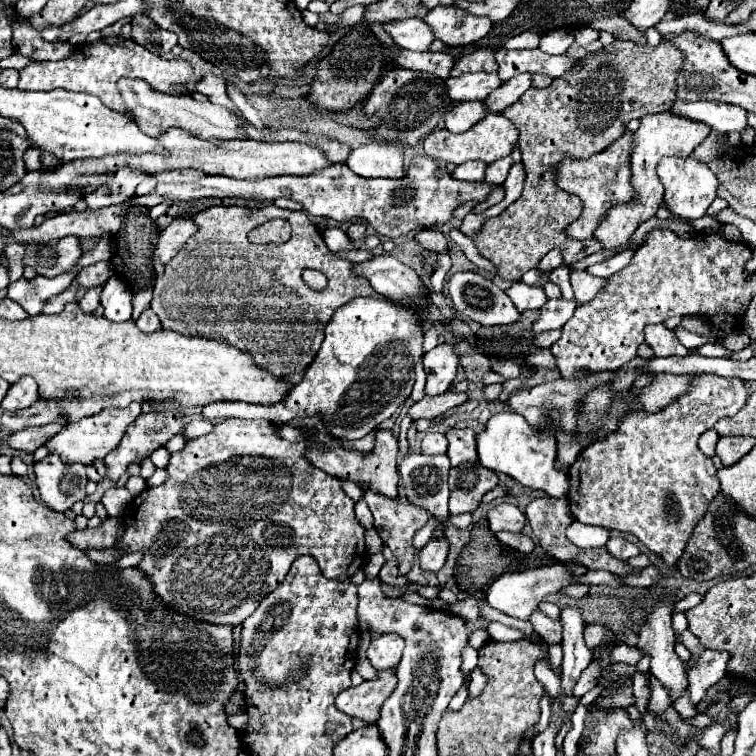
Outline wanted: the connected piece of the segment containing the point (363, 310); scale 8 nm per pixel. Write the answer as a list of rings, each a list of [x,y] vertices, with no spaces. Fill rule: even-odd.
[[[357,298],[349,304],[337,308],[325,328],[325,340],[307,368],[303,380],[289,390],[285,400],[269,406],[255,406],[245,402],[213,402],[203,408],[205,420],[225,420],[225,418],[263,418],[273,424],[287,424],[293,418],[303,416],[319,416],[323,424],[329,424],[329,430],[345,428],[347,440],[359,440],[377,428],[383,420],[391,418],[391,414],[409,398],[415,384],[415,360],[421,360],[423,348],[423,330],[417,314],[409,308],[393,304],[391,300],[379,298]]]

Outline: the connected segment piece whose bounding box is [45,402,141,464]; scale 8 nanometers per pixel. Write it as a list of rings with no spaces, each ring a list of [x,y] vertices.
[[[133,402],[127,408],[105,408],[103,412],[89,416],[89,418],[81,418],[79,422],[67,424],[65,430],[61,430],[59,434],[55,434],[49,444],[45,444],[49,448],[49,452],[57,452],[67,460],[73,462],[83,462],[83,464],[93,464],[95,460],[103,460],[113,448],[117,448],[117,444],[121,442],[127,426],[137,420],[137,416],[141,414],[141,404]]]

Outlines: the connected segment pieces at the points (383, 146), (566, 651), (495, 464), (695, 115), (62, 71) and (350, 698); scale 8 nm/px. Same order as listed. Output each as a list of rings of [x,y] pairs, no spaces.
[[[389,142],[359,146],[347,158],[347,166],[365,178],[403,178],[403,148]]]
[[[575,606],[561,608],[559,620],[563,624],[563,674],[561,684],[565,692],[571,692],[579,674],[589,666],[593,660],[589,648],[583,642],[583,628],[585,620],[581,610]]]
[[[501,412],[495,414],[485,430],[477,434],[477,452],[479,452],[479,464],[489,468],[497,474],[507,474],[513,480],[517,480],[523,486],[545,490],[553,498],[565,498],[567,496],[567,474],[557,472],[553,468],[555,456],[557,456],[557,442],[545,438],[541,432],[537,432],[523,416],[515,412]]]
[[[675,100],[669,108],[675,116],[693,120],[693,122],[703,122],[723,134],[729,132],[743,132],[747,124],[747,112],[741,106],[735,104],[725,104],[725,102],[715,102],[715,100],[697,100],[697,102],[685,102],[685,100]]]
[[[99,40],[93,44],[81,44],[75,48],[73,56],[67,60],[59,62],[33,62],[27,68],[19,72],[19,90],[53,90],[53,88],[63,88],[71,92],[87,92],[99,96],[111,110],[121,112],[125,116],[133,116],[127,108],[127,104],[121,100],[121,94],[117,90],[117,82],[121,78],[139,78],[145,80],[153,90],[163,92],[163,94],[173,94],[173,96],[183,96],[183,92],[177,88],[189,86],[193,78],[193,68],[185,60],[165,60],[137,42],[129,40],[129,46],[117,46],[109,44],[107,40]]]
[[[379,672],[375,680],[365,680],[359,686],[351,686],[343,690],[335,704],[351,718],[359,718],[365,724],[375,724],[379,720],[381,704],[391,696],[397,686],[397,676],[393,672]]]

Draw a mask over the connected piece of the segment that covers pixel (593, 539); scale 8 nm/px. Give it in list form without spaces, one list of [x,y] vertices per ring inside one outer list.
[[[573,520],[573,524],[567,528],[567,538],[571,544],[581,548],[599,548],[609,540],[609,532],[605,528],[585,526]]]

